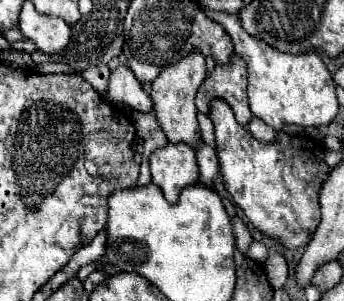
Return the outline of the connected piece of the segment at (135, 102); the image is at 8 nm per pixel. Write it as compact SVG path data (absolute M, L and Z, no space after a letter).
M119 66L111 72L107 98L113 104L125 104L137 112L151 112L151 98L143 90L141 82L133 76L133 72L125 66Z

